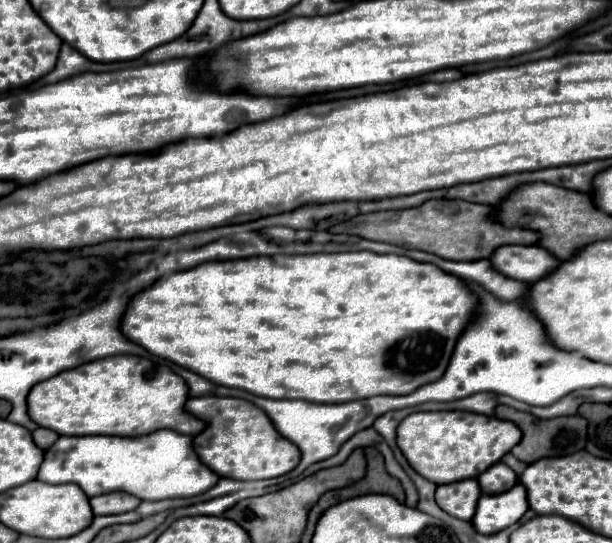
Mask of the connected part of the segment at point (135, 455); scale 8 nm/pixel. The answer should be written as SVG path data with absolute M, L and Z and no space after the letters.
M158 430L140 438L60 436L46 450L36 478L48 484L78 484L90 498L124 490L140 500L166 500L198 496L210 490L220 476L198 460L190 436L176 434L174 430Z

